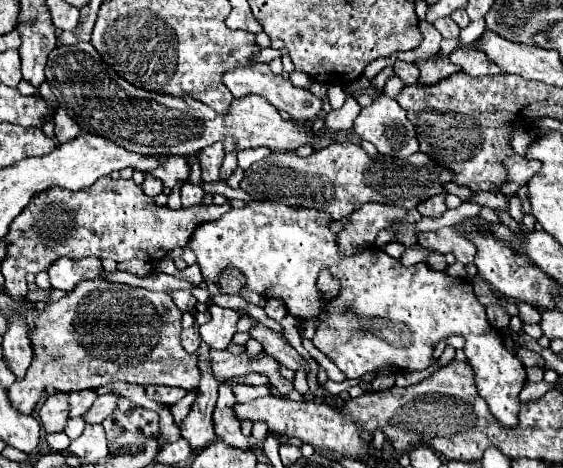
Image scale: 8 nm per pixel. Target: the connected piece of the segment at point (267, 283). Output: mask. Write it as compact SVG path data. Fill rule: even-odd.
M250 201L242 209L230 209L224 217L200 225L190 239L190 249L196 253L204 281L216 283L228 267L234 267L246 277L244 287L248 291L260 293L266 299L280 299L284 301L290 317L302 323L316 323L316 333L312 337L314 347L332 359L348 379L362 377L368 371L378 371L384 365L392 365L402 371L426 369L432 363L430 357L440 339L462 335L466 339L464 353L476 373L476 389L480 397L488 403L490 413L500 421L500 425L514 429L516 423L520 423L520 391L526 383L524 365L516 355L506 351L498 331L488 323L486 309L478 303L472 285L466 285L462 279L450 277L444 271L428 269L428 263L424 261L406 267L400 259L386 255L378 247L358 247L354 255L342 255L336 241L338 235L330 229L332 223L332 217L318 209L290 207L274 201ZM324 269L328 269L340 283L334 299L326 299L324 291L316 285L318 275ZM322 313L326 313L326 319L320 317Z

